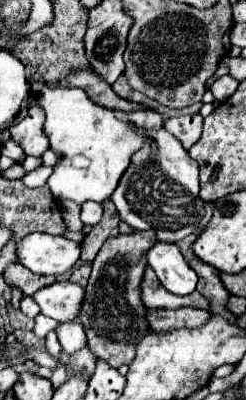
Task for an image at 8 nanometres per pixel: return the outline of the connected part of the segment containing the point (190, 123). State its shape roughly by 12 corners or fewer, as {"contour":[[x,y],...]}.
{"contour":[[178,115],[164,121],[174,137],[190,149],[200,139],[204,117]]}

